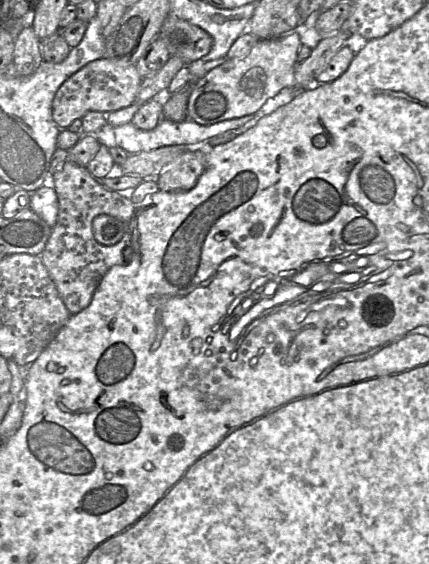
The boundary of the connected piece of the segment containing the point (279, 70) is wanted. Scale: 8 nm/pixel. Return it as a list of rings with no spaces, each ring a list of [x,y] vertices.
[[[300,29],[279,38],[259,40],[244,57],[228,59],[222,65],[209,71],[194,87],[188,101],[188,119],[200,125],[213,125],[233,118],[256,113],[269,98],[276,96],[285,87],[294,86],[294,69],[300,48]]]

